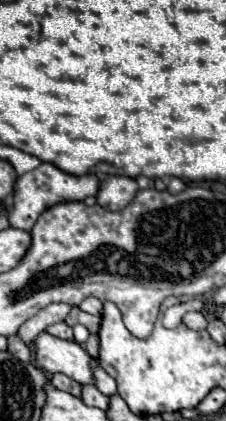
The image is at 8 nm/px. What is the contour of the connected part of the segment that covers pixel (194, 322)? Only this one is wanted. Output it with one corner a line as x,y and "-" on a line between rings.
198,311
186,313
186,315
182,317
182,323
184,323
186,327
190,327
190,329
206,329
206,325
208,325
204,313
198,313

